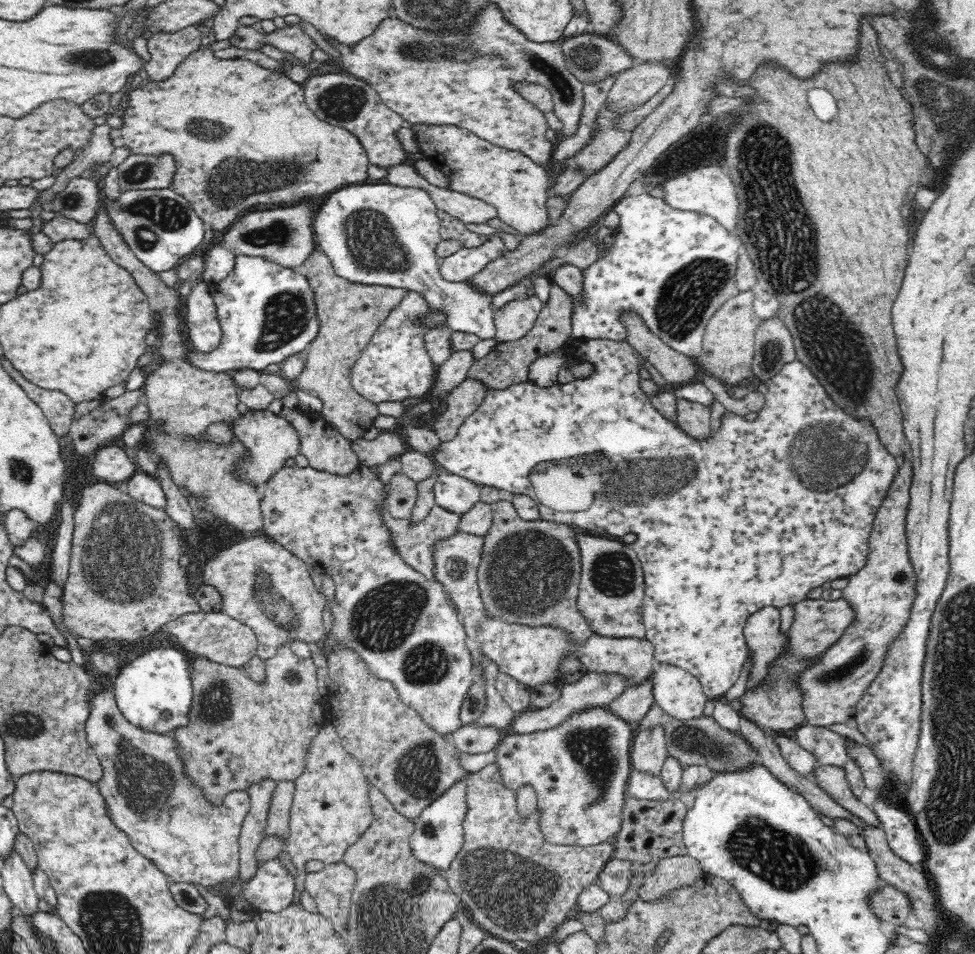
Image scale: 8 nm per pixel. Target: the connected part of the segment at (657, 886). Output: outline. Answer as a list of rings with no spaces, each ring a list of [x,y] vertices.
[[[688,854],[664,857],[664,860],[660,860],[655,869],[645,876],[638,890],[639,898],[644,901],[664,900],[674,889],[691,885],[702,873],[701,864]]]

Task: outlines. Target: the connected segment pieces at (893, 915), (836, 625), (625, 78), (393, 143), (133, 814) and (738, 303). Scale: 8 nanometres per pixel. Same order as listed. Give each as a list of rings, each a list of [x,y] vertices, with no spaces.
[[[892,885],[878,887],[870,896],[870,907],[874,915],[881,922],[888,922],[896,928],[906,926],[908,914],[912,912],[910,904],[910,899]]]
[[[827,596],[821,599],[806,599],[797,602],[793,607],[794,620],[787,631],[785,651],[769,666],[767,681],[754,687],[754,690],[747,690],[739,698],[743,716],[758,728],[771,728],[778,733],[807,723],[802,709],[803,693],[794,678],[798,678],[798,674],[804,672],[806,666],[812,664],[812,660],[820,658],[832,644],[836,644],[856,616],[854,607],[844,597],[837,600],[830,600]]]
[[[635,63],[615,78],[606,102],[612,111],[627,112],[648,102],[672,81],[672,68],[662,63]]]
[[[320,74],[309,77],[302,86],[308,108],[320,120],[332,126],[345,128],[357,136],[367,152],[369,164],[388,168],[407,162],[406,151],[396,137],[396,132],[407,124],[400,113],[394,112],[384,104],[380,95],[368,82],[344,74]]]
[[[112,692],[93,694],[89,705],[90,714],[84,724],[87,741],[103,768],[103,775],[96,784],[104,797],[108,816],[129,836],[132,846],[140,854],[152,861],[167,876],[170,883],[202,884],[212,895],[220,896],[230,903],[238,898],[248,900],[255,914],[281,912],[293,903],[298,891],[295,878],[283,868],[279,857],[258,865],[257,873],[247,883],[242,883],[238,877],[239,834],[250,808],[247,790],[229,792],[220,806],[213,806],[207,801],[201,788],[194,786],[185,774],[183,760],[172,736],[148,731],[130,723],[118,709]]]
[[[754,289],[733,295],[716,310],[704,330],[699,362],[703,365],[705,372],[727,386],[736,386],[742,380],[753,375],[755,334],[761,323],[760,317],[755,313],[753,307],[754,297]]]

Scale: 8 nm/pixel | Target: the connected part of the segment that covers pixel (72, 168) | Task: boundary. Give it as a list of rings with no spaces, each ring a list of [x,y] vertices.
[[[108,123],[94,127],[88,144],[82,148],[79,156],[75,157],[74,160],[70,161],[70,164],[67,164],[59,171],[59,175],[55,177],[55,182],[50,188],[40,193],[39,202],[42,208],[49,206],[54,195],[66,188],[67,182],[80,177],[82,172],[86,172],[92,166],[109,162],[110,155],[115,148],[110,140],[110,131],[112,129]]]

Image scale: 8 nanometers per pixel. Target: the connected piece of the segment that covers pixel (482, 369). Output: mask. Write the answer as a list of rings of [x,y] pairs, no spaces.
[[[556,283],[552,284],[549,301],[543,304],[534,326],[526,333],[526,336],[512,342],[497,343],[492,348],[492,352],[473,362],[468,371],[468,379],[480,381],[488,389],[496,390],[508,388],[508,385],[511,384],[528,381],[530,366],[537,358],[563,349],[563,345],[572,331],[572,309],[572,297]]]

